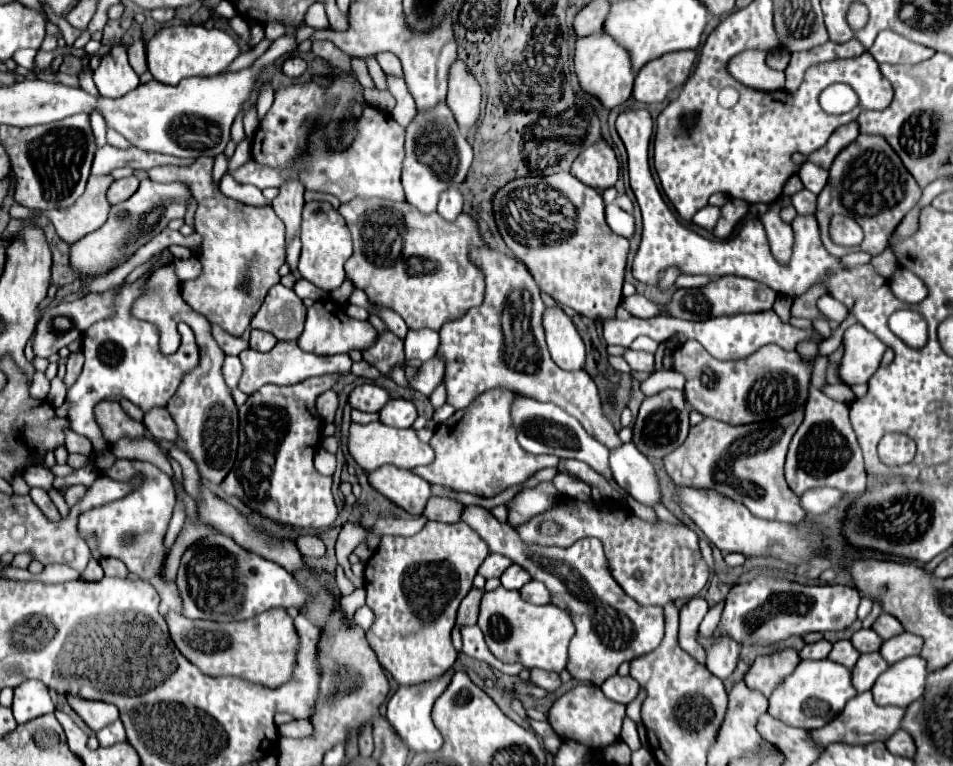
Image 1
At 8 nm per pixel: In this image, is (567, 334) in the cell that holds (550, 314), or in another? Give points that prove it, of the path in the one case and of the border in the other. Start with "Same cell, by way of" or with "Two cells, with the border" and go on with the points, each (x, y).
Same cell, by way of (554, 329)

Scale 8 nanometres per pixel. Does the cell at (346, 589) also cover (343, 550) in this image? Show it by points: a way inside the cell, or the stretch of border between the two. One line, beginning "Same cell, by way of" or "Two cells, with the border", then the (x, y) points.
Two cells, with the border (338, 564), (343, 567), (343, 570), (345, 570), (345, 575), (352, 581), (356, 590)

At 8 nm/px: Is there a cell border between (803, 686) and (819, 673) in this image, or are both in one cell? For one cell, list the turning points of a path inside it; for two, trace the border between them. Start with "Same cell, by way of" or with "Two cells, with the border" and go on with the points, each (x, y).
Same cell, by way of (811, 679)

